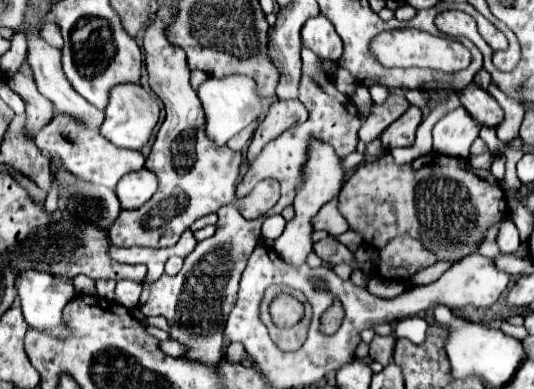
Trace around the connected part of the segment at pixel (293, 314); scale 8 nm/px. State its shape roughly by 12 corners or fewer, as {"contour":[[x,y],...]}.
{"contour":[[280,294],[270,304],[276,326],[294,326],[304,308],[294,296]]}

